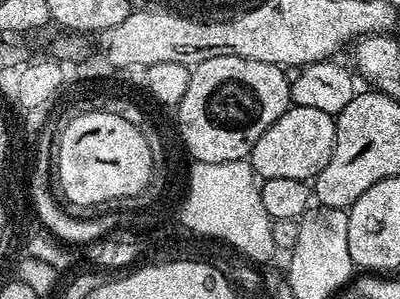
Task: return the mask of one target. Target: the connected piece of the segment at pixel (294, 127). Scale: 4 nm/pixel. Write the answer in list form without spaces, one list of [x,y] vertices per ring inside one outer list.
[[[291,104],[286,113],[280,115],[280,119],[276,119],[276,123],[272,123],[272,127],[268,127],[268,131],[264,131],[264,135],[260,135],[260,139],[256,139],[256,147],[252,147],[248,158],[250,166],[262,179],[300,179],[309,182],[318,176],[318,172],[326,166],[332,155],[335,124],[335,118],[331,114],[316,111],[316,107],[300,107]]]

